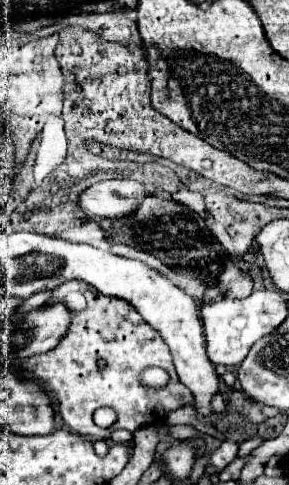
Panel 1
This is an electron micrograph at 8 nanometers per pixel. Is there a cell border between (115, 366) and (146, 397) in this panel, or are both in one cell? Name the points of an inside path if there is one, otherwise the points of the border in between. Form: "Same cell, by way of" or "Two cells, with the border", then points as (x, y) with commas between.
Same cell, by way of (132, 395)

